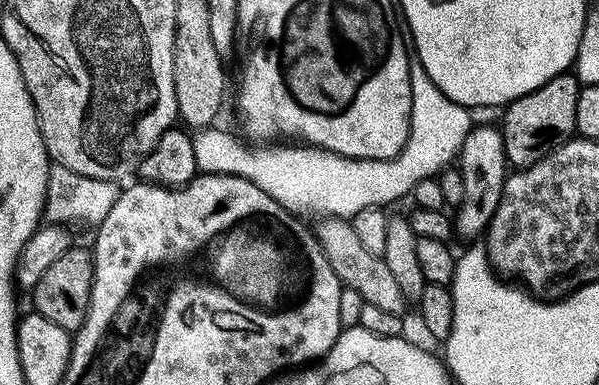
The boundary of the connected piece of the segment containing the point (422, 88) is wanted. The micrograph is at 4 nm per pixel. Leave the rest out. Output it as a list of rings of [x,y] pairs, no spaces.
[[[416,53],[410,56],[409,79],[412,89],[409,137],[405,148],[395,158],[346,158],[320,147],[296,143],[247,145],[236,133],[235,136],[216,129],[214,125],[197,130],[192,138],[194,157],[201,174],[242,176],[263,189],[287,211],[298,215],[318,213],[328,217],[346,217],[326,219],[316,227],[316,236],[328,265],[332,265],[343,287],[358,290],[363,304],[370,306],[371,303],[374,306],[371,308],[383,315],[401,317],[406,315],[408,306],[406,294],[396,283],[396,277],[392,277],[392,269],[388,269],[385,258],[373,255],[360,245],[360,237],[356,237],[356,229],[350,219],[361,209],[386,207],[405,194],[411,194],[420,181],[437,176],[455,160],[464,137],[474,125],[469,108],[452,101],[432,82]]]

